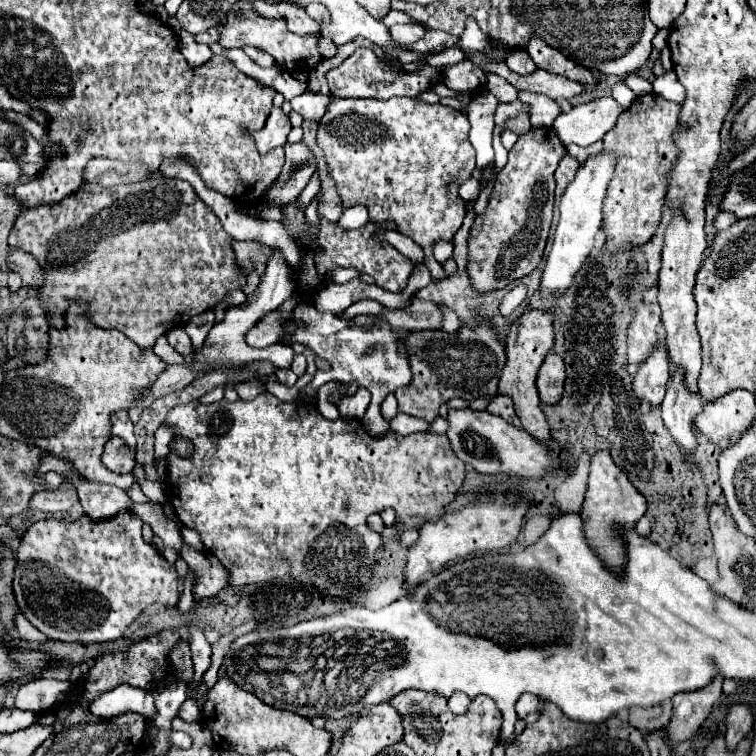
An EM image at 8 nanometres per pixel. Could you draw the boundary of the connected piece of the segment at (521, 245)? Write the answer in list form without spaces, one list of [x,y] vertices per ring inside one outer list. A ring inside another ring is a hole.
[[[532,128],[508,152],[508,162],[498,172],[488,200],[488,214],[474,218],[468,236],[466,270],[474,292],[484,294],[506,288],[514,280],[528,276],[540,264],[552,222],[554,172],[564,154],[566,148],[554,128]]]

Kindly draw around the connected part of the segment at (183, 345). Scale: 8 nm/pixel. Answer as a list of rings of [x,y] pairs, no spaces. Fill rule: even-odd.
[[[170,332],[166,338],[182,356],[188,356],[192,352],[192,343],[186,332]]]

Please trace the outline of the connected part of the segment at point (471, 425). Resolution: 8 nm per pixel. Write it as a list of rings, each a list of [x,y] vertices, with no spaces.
[[[448,410],[446,436],[454,454],[480,474],[508,474],[518,478],[542,478],[552,470],[552,454],[546,444],[534,440],[526,430],[514,428],[504,418],[476,410]]]

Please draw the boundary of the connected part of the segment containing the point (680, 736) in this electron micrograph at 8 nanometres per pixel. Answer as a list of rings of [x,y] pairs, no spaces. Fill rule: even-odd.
[[[716,676],[702,690],[680,692],[672,698],[676,710],[674,710],[670,724],[666,726],[668,742],[682,742],[700,728],[700,724],[710,714],[710,708],[714,706],[714,702],[718,702],[722,696],[722,682],[724,682],[724,676]],[[678,714],[682,714],[682,716],[678,716]]]

